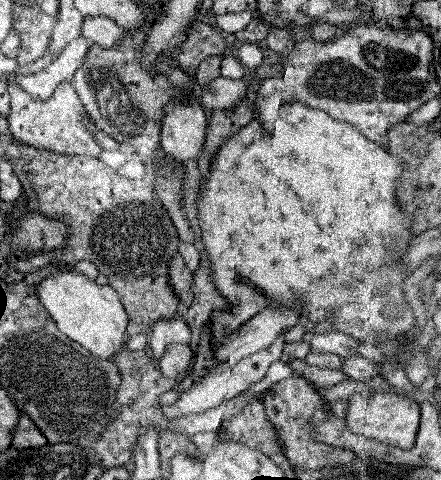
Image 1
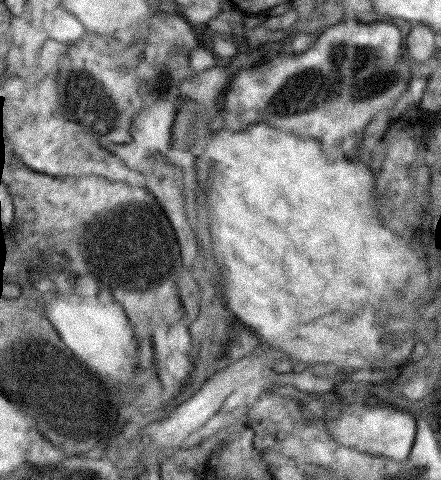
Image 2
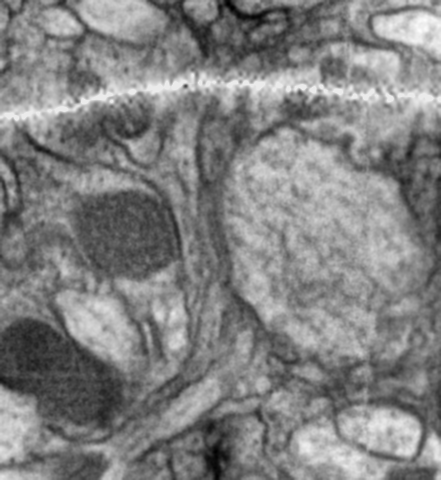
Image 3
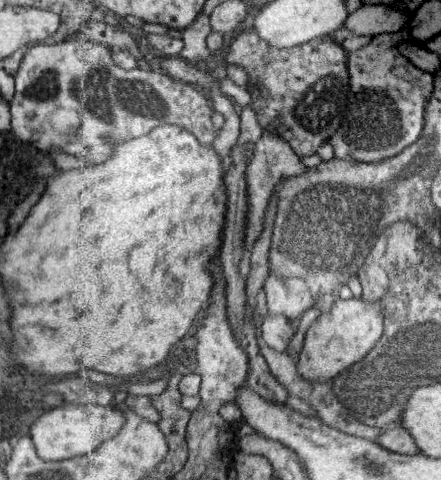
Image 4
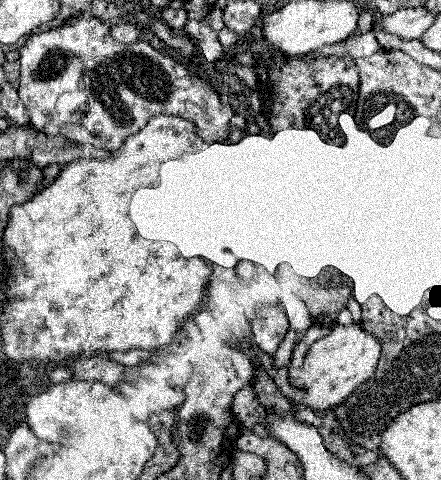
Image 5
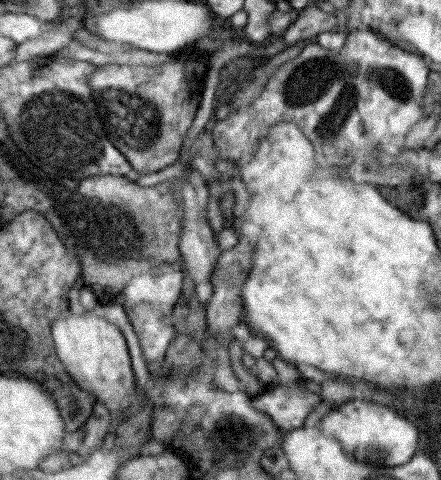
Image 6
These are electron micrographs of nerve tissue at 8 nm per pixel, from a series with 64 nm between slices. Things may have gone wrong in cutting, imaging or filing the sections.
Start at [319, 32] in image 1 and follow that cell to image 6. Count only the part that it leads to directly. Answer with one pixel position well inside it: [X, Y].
[332, 41]

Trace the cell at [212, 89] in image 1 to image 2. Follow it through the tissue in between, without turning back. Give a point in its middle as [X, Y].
[203, 87]

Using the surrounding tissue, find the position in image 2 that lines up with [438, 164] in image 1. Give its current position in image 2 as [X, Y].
[400, 166]

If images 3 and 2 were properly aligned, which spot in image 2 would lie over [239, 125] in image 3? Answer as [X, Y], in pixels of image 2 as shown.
[213, 121]

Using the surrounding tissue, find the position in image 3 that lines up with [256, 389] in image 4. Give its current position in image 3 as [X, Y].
[189, 391]

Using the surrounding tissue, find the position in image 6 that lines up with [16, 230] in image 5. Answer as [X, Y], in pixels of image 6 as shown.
[426, 246]

